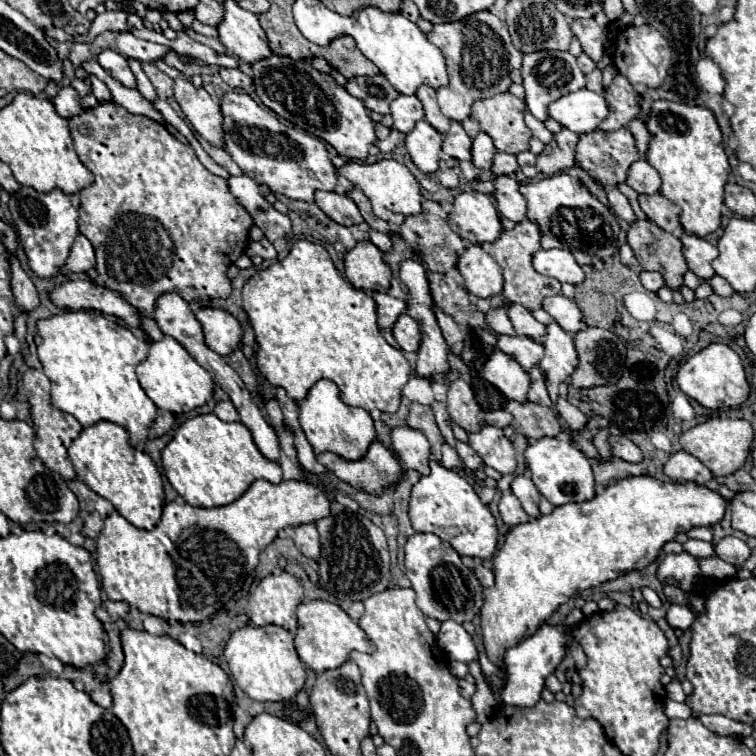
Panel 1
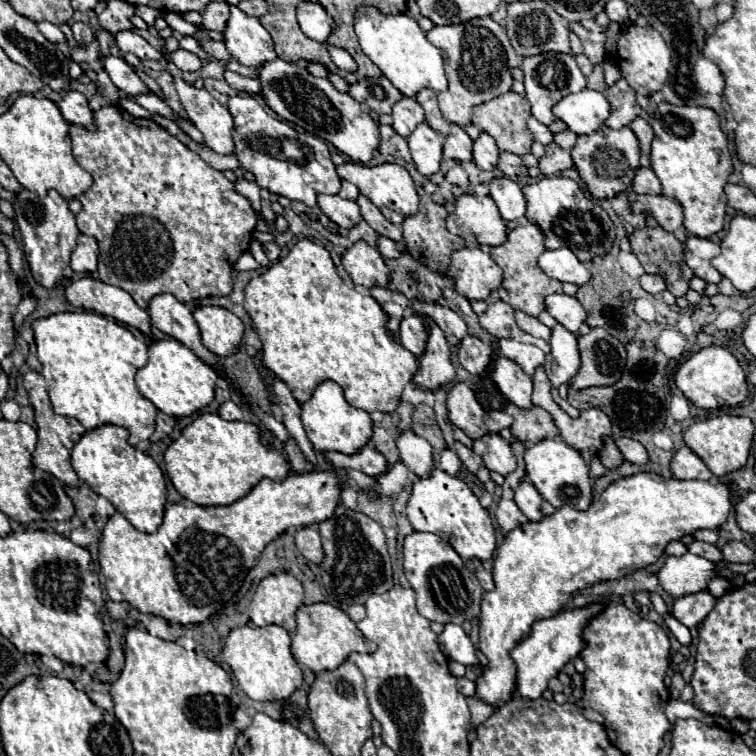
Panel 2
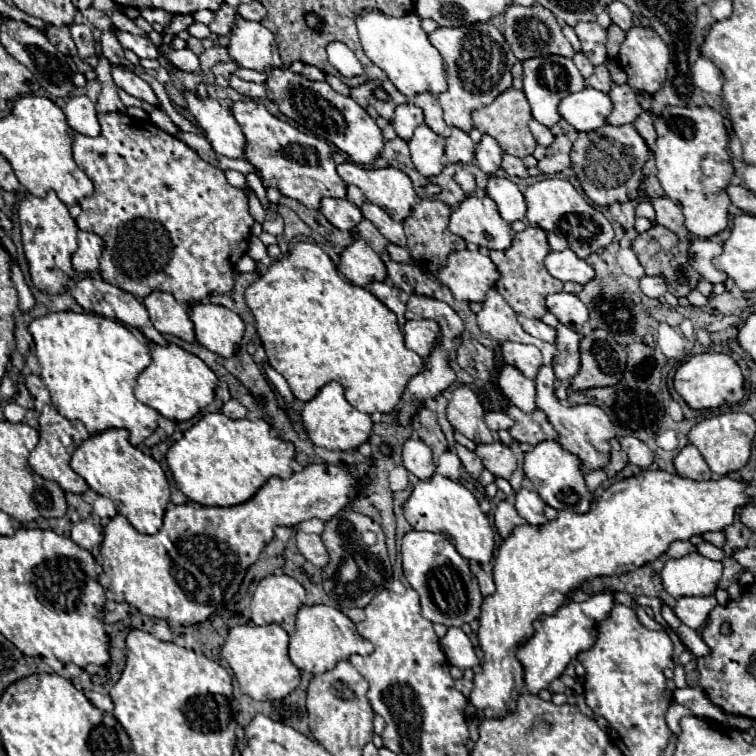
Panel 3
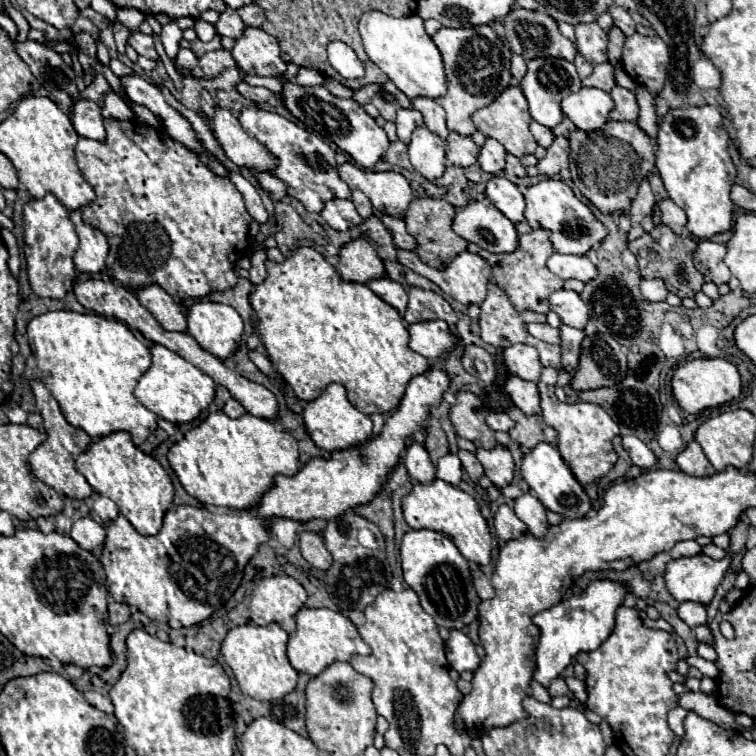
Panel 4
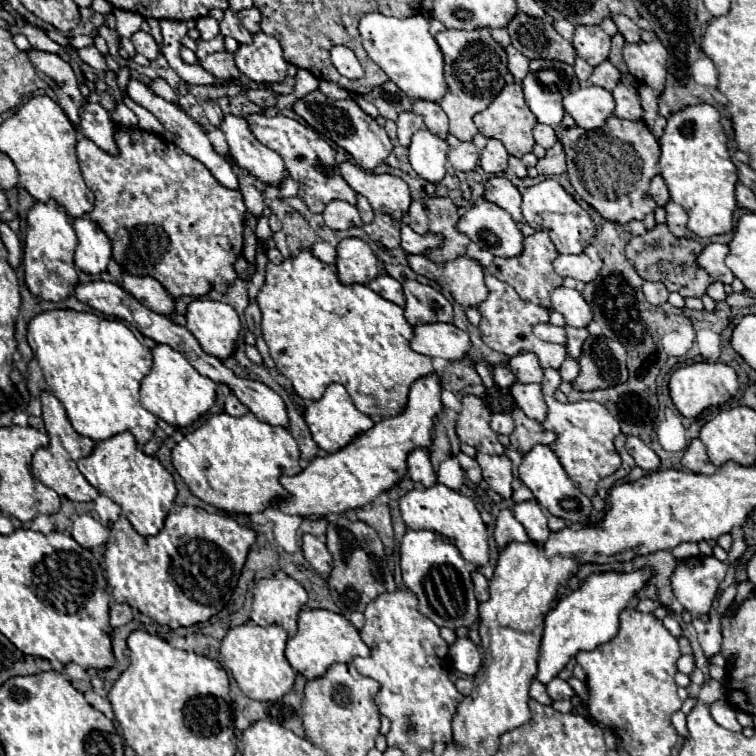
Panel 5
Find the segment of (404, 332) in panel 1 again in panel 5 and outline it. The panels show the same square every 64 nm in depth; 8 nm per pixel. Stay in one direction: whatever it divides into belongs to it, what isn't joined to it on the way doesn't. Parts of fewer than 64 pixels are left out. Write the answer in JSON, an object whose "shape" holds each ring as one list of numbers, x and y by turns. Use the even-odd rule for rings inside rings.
{"shape":[[434,322,434,324,418,324,414,328,414,338,410,340,410,348,424,356,440,356,446,360,458,360,468,352,468,334,458,330,454,324]]}

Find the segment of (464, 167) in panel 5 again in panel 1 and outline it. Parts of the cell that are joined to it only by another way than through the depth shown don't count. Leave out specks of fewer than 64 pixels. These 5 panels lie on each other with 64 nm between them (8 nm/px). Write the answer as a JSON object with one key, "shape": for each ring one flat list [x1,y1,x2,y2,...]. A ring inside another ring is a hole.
{"shape":[[452,122,450,132,444,136,442,150,452,158,470,160,470,144,472,144,472,138,464,132,460,122]]}

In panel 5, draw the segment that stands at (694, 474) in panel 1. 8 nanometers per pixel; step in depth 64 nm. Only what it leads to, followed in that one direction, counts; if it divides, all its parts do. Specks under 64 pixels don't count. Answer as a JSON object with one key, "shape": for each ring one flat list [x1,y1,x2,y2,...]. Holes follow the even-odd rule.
{"shape":[[694,438,690,442,690,446,686,448,686,452,684,452,680,462,682,462,682,466,686,470,690,470,694,474,714,474,716,472,716,466,706,456,706,448,698,438]]}

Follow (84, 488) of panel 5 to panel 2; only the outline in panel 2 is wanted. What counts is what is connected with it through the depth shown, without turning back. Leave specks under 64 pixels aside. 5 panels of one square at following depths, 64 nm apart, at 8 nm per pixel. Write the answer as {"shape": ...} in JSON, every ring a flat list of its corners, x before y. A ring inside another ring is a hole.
{"shape":[[26,372,24,374,24,388,28,390,30,396,30,404,34,406,34,420,38,426,38,444,36,450,32,454,32,462,36,468,54,474,58,480,62,480,68,486,78,486,80,480,70,464,70,448,74,446,74,442,80,440,80,436,86,432,84,426,76,420,76,418,66,418,66,416,58,416,52,410,50,398,48,398,48,382,44,380,44,376,40,372]]}

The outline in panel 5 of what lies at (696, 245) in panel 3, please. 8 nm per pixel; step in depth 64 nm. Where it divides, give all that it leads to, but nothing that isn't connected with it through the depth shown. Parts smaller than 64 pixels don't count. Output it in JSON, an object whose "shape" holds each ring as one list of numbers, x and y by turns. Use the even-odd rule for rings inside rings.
{"shape":[[708,244,704,246,704,250,698,254,696,264,708,272,708,276,714,282,722,282,722,284,732,284,734,274,728,270,728,266,724,264,724,258,728,254,728,244]]}

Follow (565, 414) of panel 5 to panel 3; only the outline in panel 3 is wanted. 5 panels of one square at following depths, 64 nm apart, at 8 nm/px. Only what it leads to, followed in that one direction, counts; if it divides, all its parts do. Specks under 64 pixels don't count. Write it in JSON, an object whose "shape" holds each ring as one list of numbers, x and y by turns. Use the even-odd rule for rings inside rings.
{"shape":[[542,366,536,376,536,406,546,412,550,424,558,432,558,442,572,454,576,454,582,460,584,472,590,472,594,468,604,468,610,458,610,438,616,436,616,430,606,416,606,412,600,406,592,404,580,404,580,406,568,406,564,408,558,398,554,396,554,372,550,366]]}

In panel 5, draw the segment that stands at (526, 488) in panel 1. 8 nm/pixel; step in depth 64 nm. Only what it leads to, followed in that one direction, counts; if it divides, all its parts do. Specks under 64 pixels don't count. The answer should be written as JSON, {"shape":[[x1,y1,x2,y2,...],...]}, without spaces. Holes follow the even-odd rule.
{"shape":[[526,500,526,502,518,502,514,506,514,516,518,522,522,522,522,526,526,528,530,540,534,542,546,542,550,528,546,524,546,514,540,508,540,504,536,500]]}

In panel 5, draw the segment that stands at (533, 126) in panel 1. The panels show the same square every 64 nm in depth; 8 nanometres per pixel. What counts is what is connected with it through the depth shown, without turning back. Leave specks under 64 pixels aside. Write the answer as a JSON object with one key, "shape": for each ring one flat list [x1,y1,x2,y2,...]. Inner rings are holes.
{"shape":[[536,124,534,126,534,140,536,144,540,144,542,148,550,148,556,142,556,134,554,128,546,126,546,124]]}

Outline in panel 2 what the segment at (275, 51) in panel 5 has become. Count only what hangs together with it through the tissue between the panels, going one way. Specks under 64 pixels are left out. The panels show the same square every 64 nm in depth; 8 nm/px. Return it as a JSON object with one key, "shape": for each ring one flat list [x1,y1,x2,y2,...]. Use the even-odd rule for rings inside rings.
{"shape":[[230,6,230,18,222,36,230,56,244,66,260,66,276,58,272,38,260,20,248,16,238,6]]}

